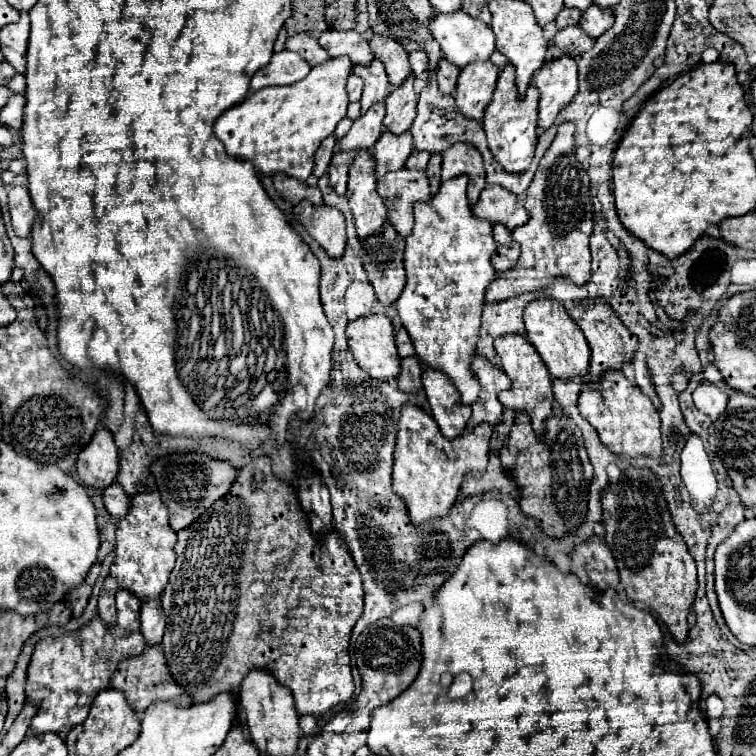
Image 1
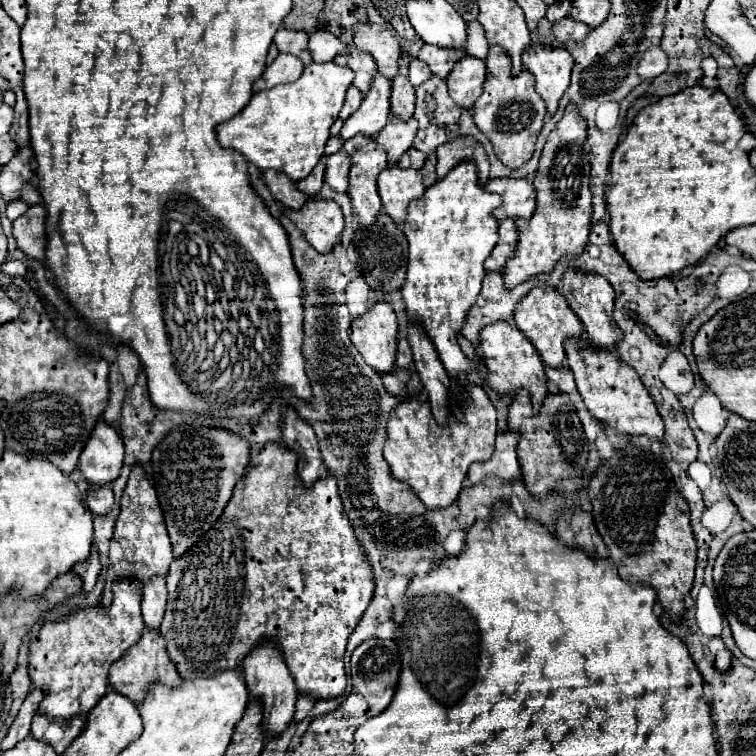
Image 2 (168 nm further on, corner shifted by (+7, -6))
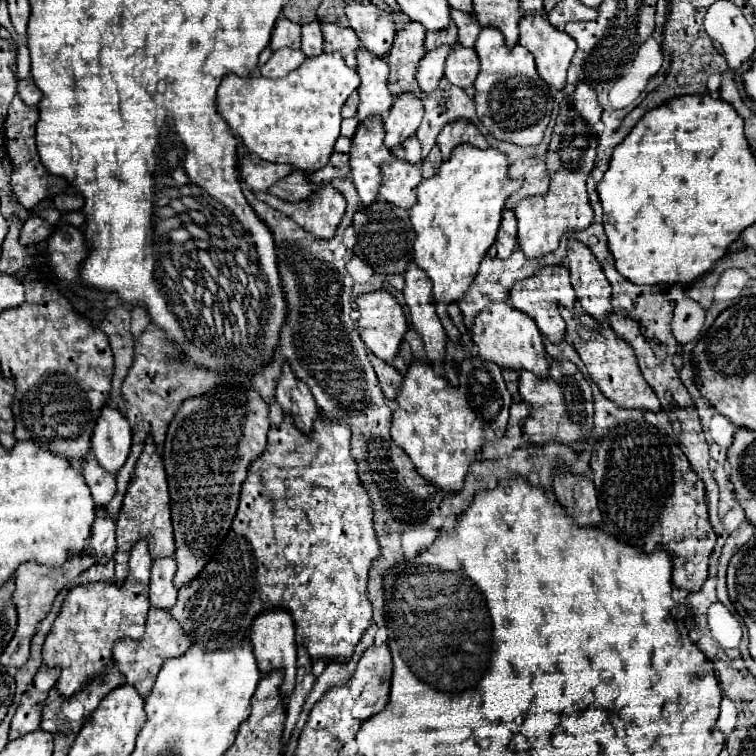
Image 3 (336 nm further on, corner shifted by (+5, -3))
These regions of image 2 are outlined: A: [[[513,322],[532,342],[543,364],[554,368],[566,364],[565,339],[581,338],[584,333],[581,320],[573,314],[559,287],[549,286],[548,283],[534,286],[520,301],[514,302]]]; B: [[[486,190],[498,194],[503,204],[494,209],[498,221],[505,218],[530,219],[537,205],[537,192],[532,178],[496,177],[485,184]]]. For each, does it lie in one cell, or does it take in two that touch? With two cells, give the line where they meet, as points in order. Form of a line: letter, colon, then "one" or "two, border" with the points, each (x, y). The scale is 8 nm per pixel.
A: one
B: one

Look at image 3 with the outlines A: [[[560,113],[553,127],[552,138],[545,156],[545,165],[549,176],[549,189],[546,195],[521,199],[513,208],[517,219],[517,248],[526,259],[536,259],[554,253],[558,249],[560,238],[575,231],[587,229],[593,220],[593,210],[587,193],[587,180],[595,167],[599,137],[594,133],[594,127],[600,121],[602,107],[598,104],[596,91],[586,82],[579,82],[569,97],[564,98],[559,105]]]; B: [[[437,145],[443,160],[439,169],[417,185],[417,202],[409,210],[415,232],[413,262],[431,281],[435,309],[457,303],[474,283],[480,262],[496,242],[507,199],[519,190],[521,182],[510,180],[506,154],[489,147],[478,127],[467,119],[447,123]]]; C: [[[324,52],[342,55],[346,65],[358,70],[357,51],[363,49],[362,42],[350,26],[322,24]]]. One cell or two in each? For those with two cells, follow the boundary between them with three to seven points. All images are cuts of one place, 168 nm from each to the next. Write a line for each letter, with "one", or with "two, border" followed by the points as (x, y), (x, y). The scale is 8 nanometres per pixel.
A: one
B: two, border (489, 147), (482, 149), (469, 143), (462, 143), (443, 161)
C: one

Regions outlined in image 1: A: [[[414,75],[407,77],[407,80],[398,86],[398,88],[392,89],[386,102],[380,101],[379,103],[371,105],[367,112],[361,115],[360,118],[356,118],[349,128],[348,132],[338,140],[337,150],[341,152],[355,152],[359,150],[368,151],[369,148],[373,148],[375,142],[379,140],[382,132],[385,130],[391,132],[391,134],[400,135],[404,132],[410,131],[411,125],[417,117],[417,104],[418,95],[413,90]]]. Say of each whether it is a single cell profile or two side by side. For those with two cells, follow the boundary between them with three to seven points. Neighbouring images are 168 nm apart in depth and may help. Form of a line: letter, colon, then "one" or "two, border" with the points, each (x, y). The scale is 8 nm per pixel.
A: two, border (385, 103), (385, 111), (382, 117), (382, 125), (385, 129)

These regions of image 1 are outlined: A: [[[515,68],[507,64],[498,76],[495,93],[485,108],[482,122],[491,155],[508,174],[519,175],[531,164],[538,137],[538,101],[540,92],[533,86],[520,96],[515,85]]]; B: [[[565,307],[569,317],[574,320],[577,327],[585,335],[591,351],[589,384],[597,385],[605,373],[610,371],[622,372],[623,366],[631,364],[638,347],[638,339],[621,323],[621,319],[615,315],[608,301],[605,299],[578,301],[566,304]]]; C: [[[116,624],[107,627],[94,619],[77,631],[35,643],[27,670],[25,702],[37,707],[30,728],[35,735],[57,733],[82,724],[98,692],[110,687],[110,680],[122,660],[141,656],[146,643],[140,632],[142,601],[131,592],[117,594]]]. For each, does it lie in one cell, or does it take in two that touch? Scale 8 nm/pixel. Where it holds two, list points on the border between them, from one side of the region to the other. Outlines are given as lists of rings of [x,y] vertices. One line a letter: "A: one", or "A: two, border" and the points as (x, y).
A: one
B: one
C: one

